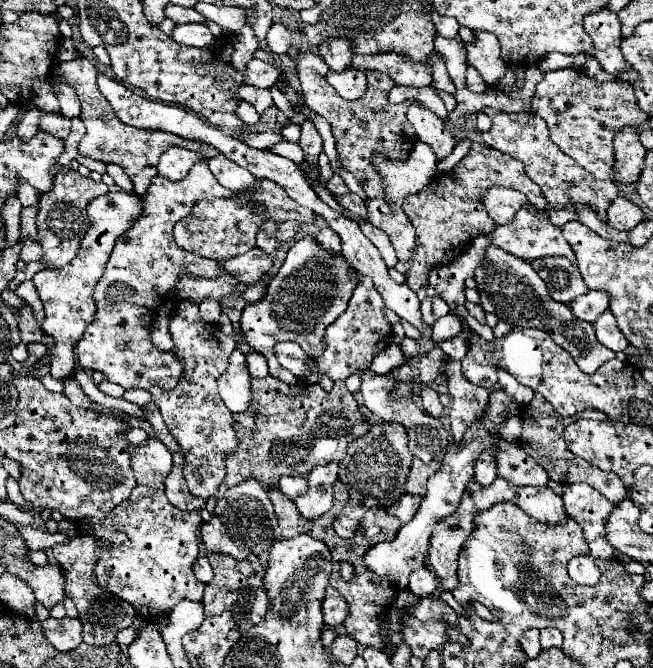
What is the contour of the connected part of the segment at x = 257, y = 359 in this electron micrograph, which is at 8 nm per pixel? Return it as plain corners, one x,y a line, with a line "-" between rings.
250,352
246,356
246,362
248,362
248,370
250,370
252,378
264,378
264,376
268,376
268,364
266,364
264,354

